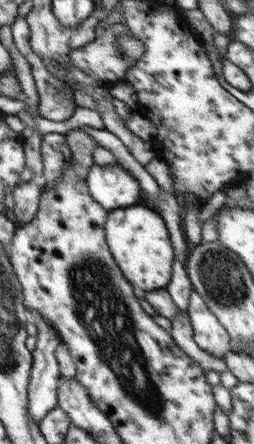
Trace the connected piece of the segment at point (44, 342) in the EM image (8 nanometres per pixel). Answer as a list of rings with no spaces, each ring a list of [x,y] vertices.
[[[31,309],[26,310],[28,313],[28,320],[34,323],[38,329],[38,340],[36,341],[36,347],[32,351],[33,364],[31,367],[30,381],[28,383],[28,412],[32,416],[34,422],[40,423],[42,418],[46,417],[46,414],[50,410],[58,407],[57,391],[60,384],[60,367],[54,351],[56,347],[63,343],[56,326],[50,322],[50,318],[46,318],[42,313],[38,311],[32,311]]]

